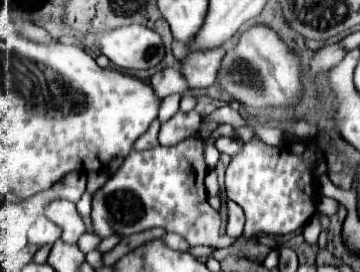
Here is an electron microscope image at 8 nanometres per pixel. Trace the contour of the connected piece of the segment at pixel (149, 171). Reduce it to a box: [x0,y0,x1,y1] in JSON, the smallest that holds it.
[92,122,220,246]

